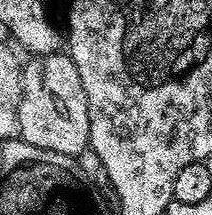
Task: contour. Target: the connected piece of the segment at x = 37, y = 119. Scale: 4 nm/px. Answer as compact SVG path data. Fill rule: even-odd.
M67 54L36 56L29 60L32 61L23 65L20 78L22 94L16 119L19 139L42 150L80 156L90 146L90 114L88 95L82 90L82 78L78 78L78 66L74 66Z

